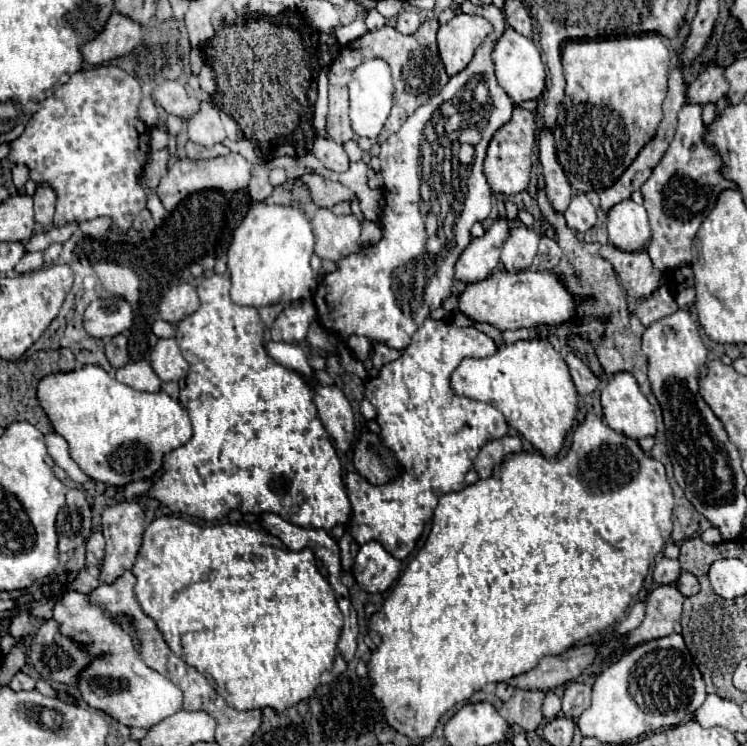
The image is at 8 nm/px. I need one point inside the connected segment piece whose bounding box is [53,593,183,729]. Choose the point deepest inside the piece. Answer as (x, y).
(120, 684)

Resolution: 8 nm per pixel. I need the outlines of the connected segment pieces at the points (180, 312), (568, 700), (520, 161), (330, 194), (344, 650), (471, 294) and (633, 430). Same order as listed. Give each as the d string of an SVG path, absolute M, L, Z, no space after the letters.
M181 283L181 285L175 285L171 287L161 303L159 303L159 315L169 321L169 323L179 323L183 317L191 315L193 311L197 311L197 307L201 305L199 297L197 297L197 291L193 285L189 283Z
M571 683L567 689L565 689L565 695L563 695L563 713L577 721L579 715L589 707L591 703L591 687L585 685L585 683Z
M515 107L513 117L509 123L505 123L491 139L487 157L485 157L485 175L495 193L503 195L517 195L527 189L529 185L529 173L531 173L531 151L533 151L533 141L535 141L535 117L521 109Z
M303 175L299 179L309 185L313 203L319 205L319 207L331 209L333 205L337 205L341 201L349 201L351 203L355 199L355 193L351 189L347 189L345 185L337 183L337 181L331 181L331 179L319 177L319 175Z
M339 599L339 609L345 617L345 623L343 623L343 631L341 631L341 639L337 643L337 649L345 661L351 661L357 651L357 633L359 633L357 631L357 613L351 607L349 599Z
M525 269L519 273L499 271L493 277L471 283L459 297L459 311L477 323L489 323L499 331L515 331L535 325L559 325L575 317L575 305L565 285L549 271Z
M621 371L605 385L605 389L601 391L601 405L603 405L605 423L609 427L613 427L615 431L619 431L619 433L623 433L623 435L627 435L631 439L637 439L637 441L643 439L643 437L655 435L657 421L655 421L653 407L647 401L647 397L641 393L639 383L637 383L637 379L631 373Z

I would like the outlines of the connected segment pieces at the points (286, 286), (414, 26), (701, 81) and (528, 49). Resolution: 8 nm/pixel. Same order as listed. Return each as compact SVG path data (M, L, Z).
M253 203L245 219L233 233L227 251L231 275L231 299L237 305L273 305L295 299L311 299L317 287L309 259L313 255L315 235L309 217L299 205Z
M401 11L399 15L397 15L397 31L399 33L415 33L417 29L419 29L419 25L421 25L421 19L419 19L419 15L415 13L415 11Z
M711 63L687 89L689 103L709 103L717 101L729 91L729 81L725 79L725 67Z
M507 27L501 39L497 39L493 47L493 63L495 63L495 77L497 83L505 89L515 105L527 99L539 99L545 89L545 67L541 61L541 53L535 43L523 35L519 35L513 27Z

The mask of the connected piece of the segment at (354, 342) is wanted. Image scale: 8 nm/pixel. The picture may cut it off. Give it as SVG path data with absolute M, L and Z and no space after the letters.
M357 335L349 337L347 347L349 347L349 349L355 353L355 357L361 359L361 361L365 361L365 359L369 357L369 351L371 351L371 343L369 343L365 337L357 337Z

